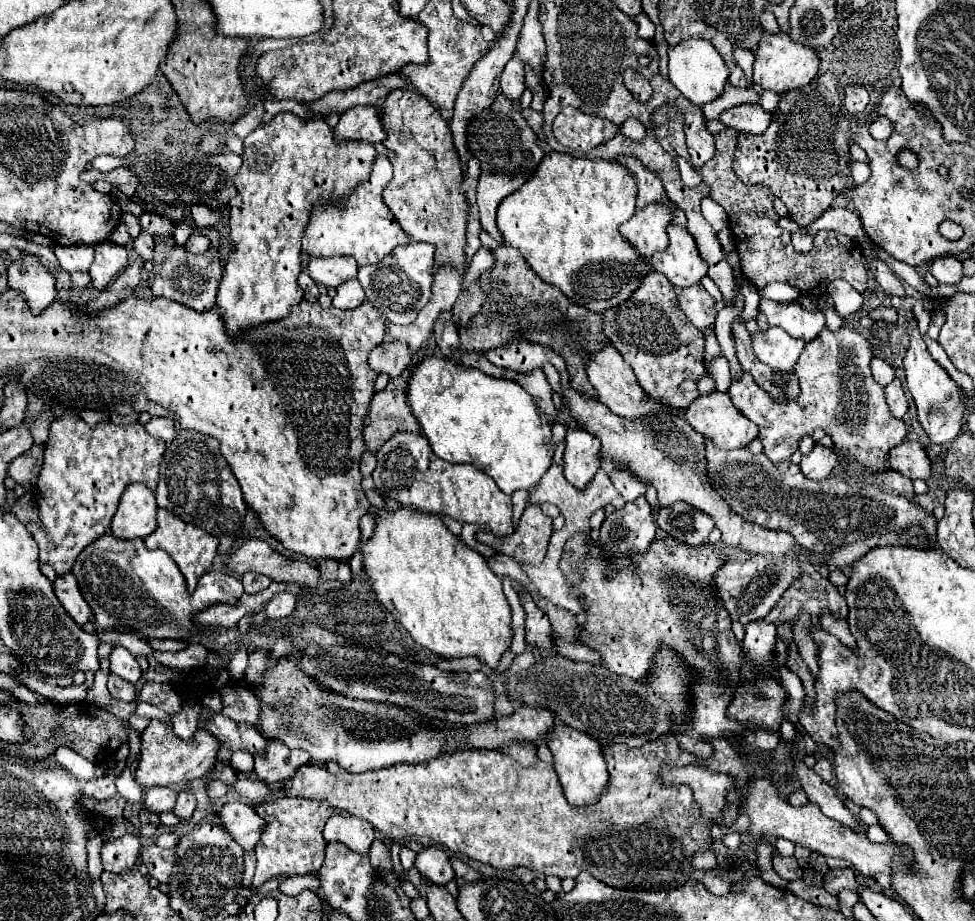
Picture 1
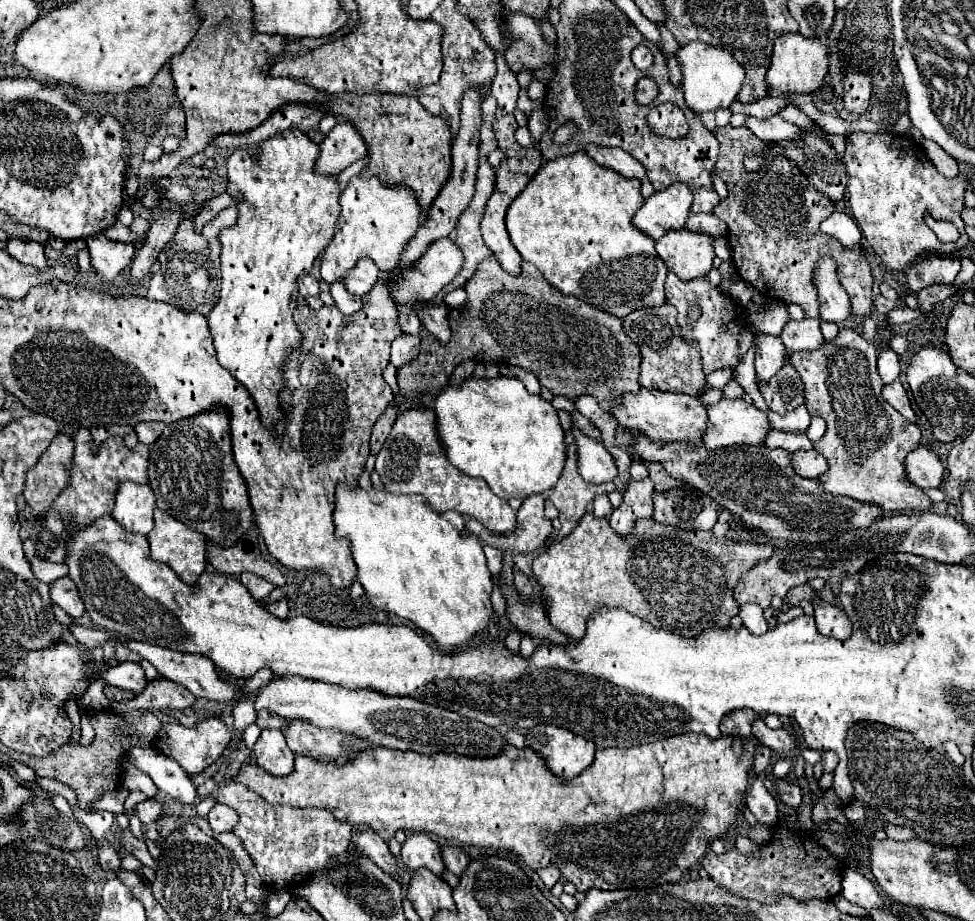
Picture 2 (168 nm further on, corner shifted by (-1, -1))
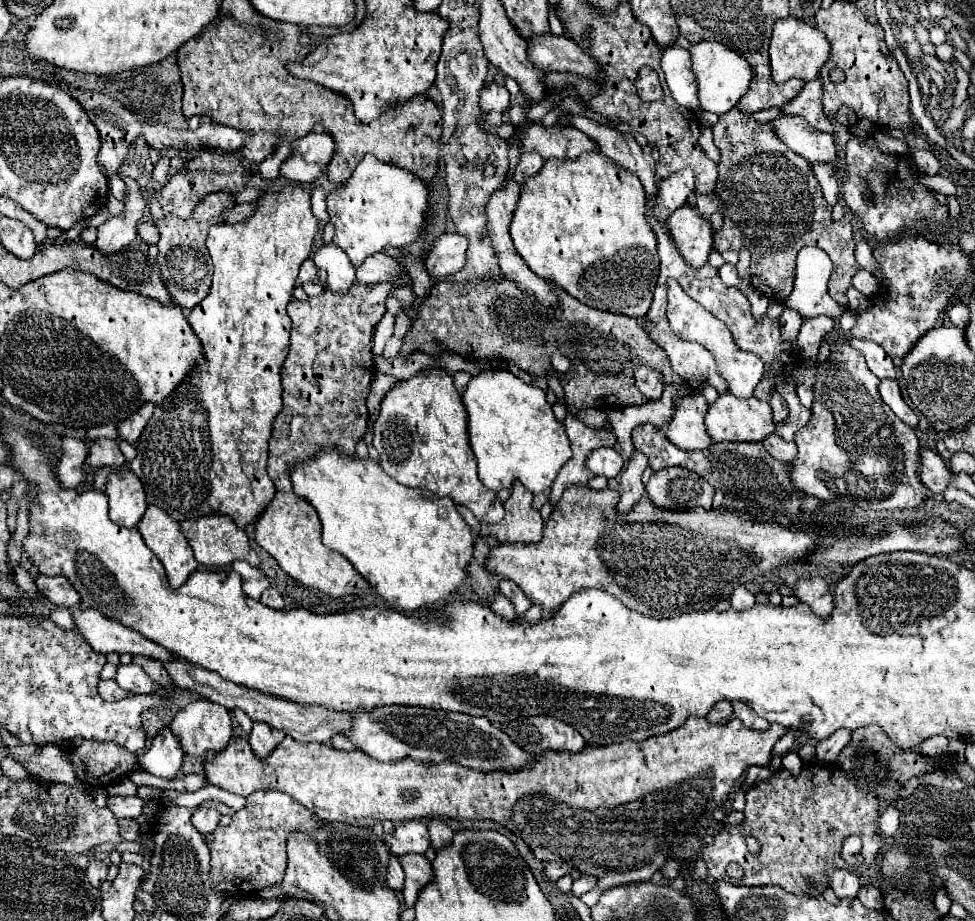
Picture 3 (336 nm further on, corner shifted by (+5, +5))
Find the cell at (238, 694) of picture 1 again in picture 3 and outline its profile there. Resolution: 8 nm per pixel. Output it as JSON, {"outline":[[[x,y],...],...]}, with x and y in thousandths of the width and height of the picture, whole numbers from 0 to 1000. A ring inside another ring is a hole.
{"outline":[[[189,716],[170,720],[168,724],[174,731],[181,746],[205,752],[212,760],[219,761],[219,763],[224,763],[232,770],[248,770],[258,783],[275,785],[281,792],[287,792],[293,798],[302,800],[304,805],[338,807],[338,800],[343,796],[351,796],[359,789],[359,776],[355,776],[355,774],[345,774],[345,772],[338,772],[334,768],[306,765],[302,761],[289,761],[289,757],[273,757],[273,752],[261,752],[261,748],[248,748],[246,744],[228,737],[224,731],[207,726],[207,724],[193,720]]]}

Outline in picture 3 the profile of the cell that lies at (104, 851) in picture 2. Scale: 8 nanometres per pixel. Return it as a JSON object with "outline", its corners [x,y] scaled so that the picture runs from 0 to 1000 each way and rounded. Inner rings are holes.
{"outline":[[[93,934],[88,942],[88,952],[98,965],[109,957],[109,948],[111,948],[111,941],[101,934]]]}

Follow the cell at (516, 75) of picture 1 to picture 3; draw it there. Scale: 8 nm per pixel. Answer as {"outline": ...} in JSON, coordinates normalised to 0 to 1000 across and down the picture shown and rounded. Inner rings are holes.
{"outline":[[[501,90],[496,94],[496,99],[492,101],[492,116],[494,121],[519,121],[523,114],[523,101],[517,92],[511,92],[511,90]]]}

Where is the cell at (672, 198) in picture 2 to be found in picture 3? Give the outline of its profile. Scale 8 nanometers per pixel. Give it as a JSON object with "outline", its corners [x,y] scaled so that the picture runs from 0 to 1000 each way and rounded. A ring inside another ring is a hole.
{"outline":[[[699,183],[675,197],[675,210],[671,214],[671,225],[669,225],[671,238],[681,242],[683,236],[691,231],[691,227],[704,223],[704,216],[708,214],[710,207],[712,207],[712,188],[708,183]]]}

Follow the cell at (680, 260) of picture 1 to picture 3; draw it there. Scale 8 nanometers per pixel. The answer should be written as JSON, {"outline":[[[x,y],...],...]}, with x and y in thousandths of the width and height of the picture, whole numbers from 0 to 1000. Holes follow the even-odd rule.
{"outline":[[[706,223],[693,227],[683,240],[687,260],[695,275],[710,290],[720,290],[730,268],[730,249]]]}

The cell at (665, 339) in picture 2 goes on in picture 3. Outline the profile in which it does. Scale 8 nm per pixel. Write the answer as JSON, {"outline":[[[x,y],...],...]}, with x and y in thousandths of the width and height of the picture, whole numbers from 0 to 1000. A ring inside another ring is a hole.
{"outline":[[[656,398],[656,401],[652,401],[650,409],[652,409],[652,420],[656,422],[656,427],[663,433],[667,433],[667,435],[677,433],[679,422],[681,422],[681,414],[675,403],[671,403],[667,398]]]}

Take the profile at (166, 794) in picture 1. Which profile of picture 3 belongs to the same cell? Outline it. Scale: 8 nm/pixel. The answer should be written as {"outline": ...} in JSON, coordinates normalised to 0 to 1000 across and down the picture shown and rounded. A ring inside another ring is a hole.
{"outline":[[[139,863],[137,865],[111,865],[111,876],[113,881],[121,887],[121,889],[127,889],[127,887],[144,887],[146,885],[146,876],[148,876],[148,870],[142,868]]]}

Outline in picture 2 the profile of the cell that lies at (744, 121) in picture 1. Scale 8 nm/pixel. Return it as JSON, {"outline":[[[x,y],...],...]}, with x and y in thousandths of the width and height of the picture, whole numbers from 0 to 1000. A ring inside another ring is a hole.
{"outline":[[[794,125],[792,129],[771,129],[771,127],[767,127],[765,136],[767,136],[767,140],[771,140],[771,144],[777,151],[782,151],[786,155],[790,155],[790,153],[798,153],[798,155],[800,153],[818,153],[818,151],[825,149],[823,140],[804,131],[798,125]]]}

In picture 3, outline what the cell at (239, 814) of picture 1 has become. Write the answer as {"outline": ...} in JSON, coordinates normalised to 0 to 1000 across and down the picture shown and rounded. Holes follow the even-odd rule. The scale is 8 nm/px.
{"outline":[[[203,876],[197,885],[197,894],[199,898],[207,904],[207,907],[213,907],[217,904],[222,898],[224,898],[224,891],[226,891],[228,883],[224,878],[209,878],[209,876]]]}

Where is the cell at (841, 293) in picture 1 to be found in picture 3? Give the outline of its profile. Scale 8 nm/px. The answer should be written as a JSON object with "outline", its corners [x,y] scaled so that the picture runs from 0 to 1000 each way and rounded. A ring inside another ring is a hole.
{"outline":[[[823,268],[816,281],[814,316],[804,329],[816,336],[823,344],[847,342],[859,346],[866,336],[851,322],[849,305],[853,299],[853,283],[841,268]]]}

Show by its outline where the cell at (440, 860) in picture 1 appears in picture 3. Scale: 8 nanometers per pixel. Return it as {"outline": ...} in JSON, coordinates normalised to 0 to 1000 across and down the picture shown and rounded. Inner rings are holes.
{"outline":[[[418,891],[414,896],[408,896],[404,904],[398,911],[400,926],[410,931],[416,926],[431,926],[435,928],[441,920],[441,907],[433,891]]]}

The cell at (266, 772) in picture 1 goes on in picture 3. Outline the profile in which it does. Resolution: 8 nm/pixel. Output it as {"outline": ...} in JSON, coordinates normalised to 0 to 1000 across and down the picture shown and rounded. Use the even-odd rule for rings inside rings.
{"outline":[[[261,785],[258,796],[256,796],[256,811],[265,824],[273,824],[291,802],[291,796],[273,787],[273,785]]]}

